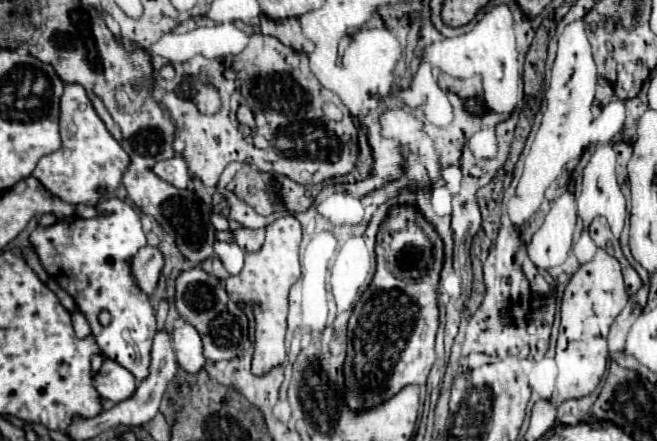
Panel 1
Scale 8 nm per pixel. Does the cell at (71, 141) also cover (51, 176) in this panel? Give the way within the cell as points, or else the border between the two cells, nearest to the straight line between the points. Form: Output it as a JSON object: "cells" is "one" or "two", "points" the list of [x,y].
{"cells":"one","points":[[80,152],[75,182]]}

